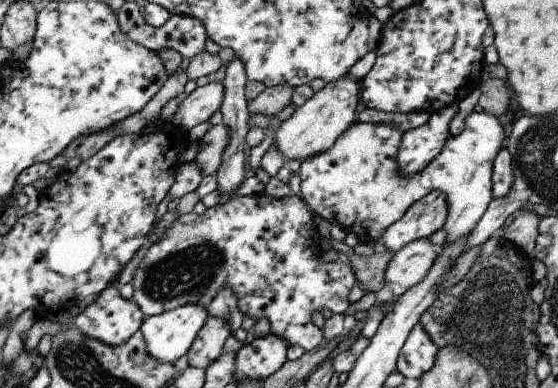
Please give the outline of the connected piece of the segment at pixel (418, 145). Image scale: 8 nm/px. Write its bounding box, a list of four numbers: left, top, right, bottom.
[395,103,459,176]

